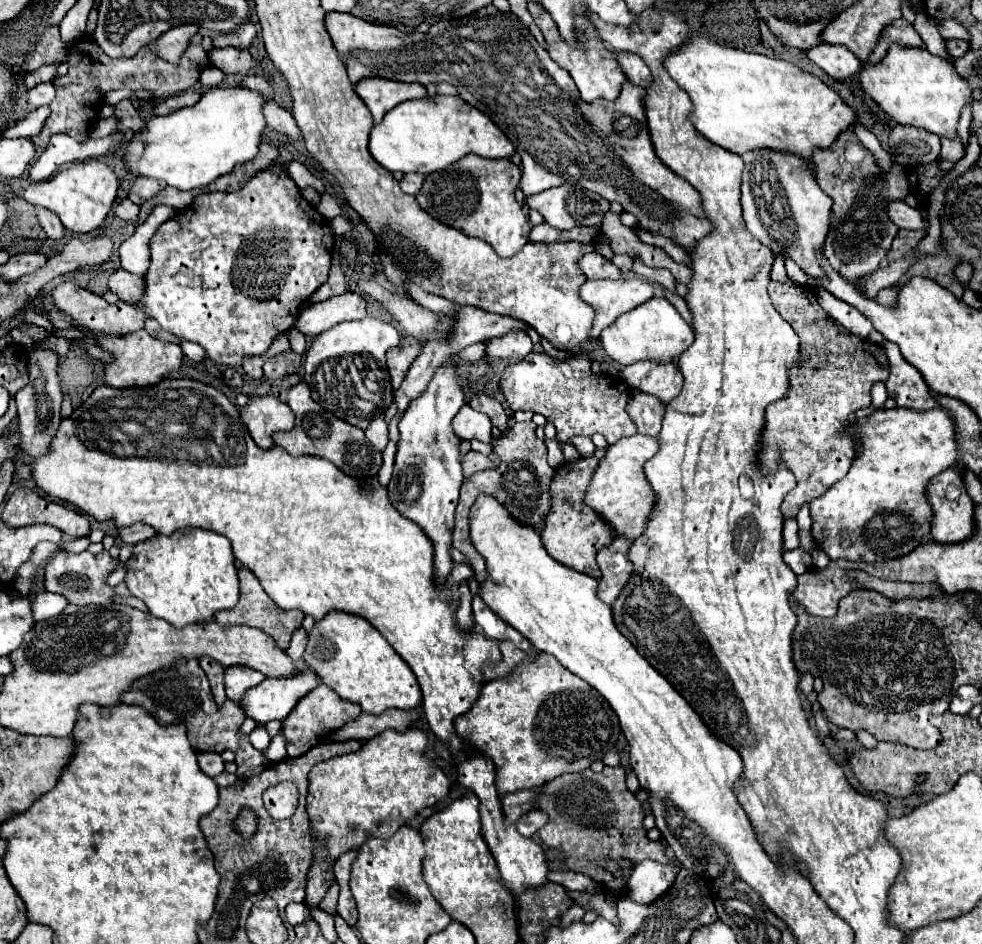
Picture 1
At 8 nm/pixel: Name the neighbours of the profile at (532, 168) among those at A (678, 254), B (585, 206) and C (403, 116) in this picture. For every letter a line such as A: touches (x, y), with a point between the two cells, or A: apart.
A: touches (662, 236)
B: touches (591, 190)
C: touches (491, 120)

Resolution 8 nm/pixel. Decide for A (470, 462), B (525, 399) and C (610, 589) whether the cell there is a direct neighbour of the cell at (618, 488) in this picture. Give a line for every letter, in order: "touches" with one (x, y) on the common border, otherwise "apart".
A: apart
B: touches (622, 438)
C: touches (627, 536)

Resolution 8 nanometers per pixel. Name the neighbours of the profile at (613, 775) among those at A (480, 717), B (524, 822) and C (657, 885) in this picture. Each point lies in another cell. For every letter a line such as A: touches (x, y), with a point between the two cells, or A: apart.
A: touches (563, 774)
B: touches (546, 822)
C: touches (640, 862)

